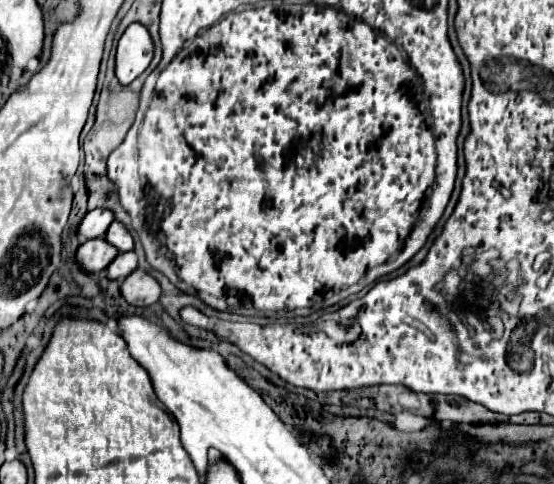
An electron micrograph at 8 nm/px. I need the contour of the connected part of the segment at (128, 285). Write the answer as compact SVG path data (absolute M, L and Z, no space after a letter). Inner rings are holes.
M137 269L129 277L123 279L121 295L125 297L127 303L131 303L135 307L147 307L147 305L153 305L159 301L161 285L153 275L149 275L143 269Z

